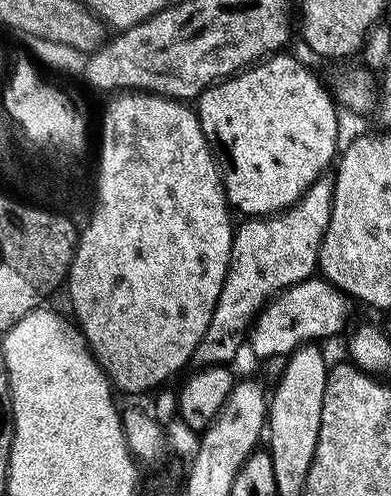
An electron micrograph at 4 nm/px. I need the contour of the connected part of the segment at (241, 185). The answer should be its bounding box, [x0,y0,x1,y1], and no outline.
[198,54,340,217]

